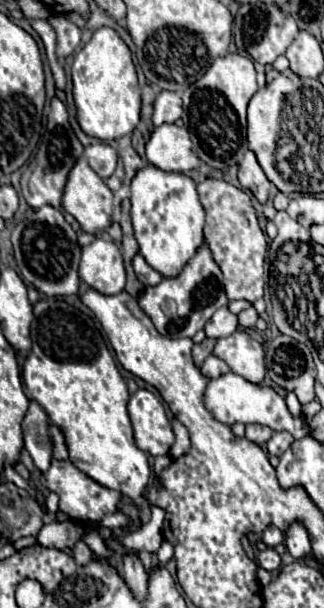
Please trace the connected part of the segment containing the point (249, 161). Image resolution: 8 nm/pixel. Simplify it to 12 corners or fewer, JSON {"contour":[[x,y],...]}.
{"contour":[[246,151],[238,169],[242,187],[264,203],[272,183],[256,155]]}

